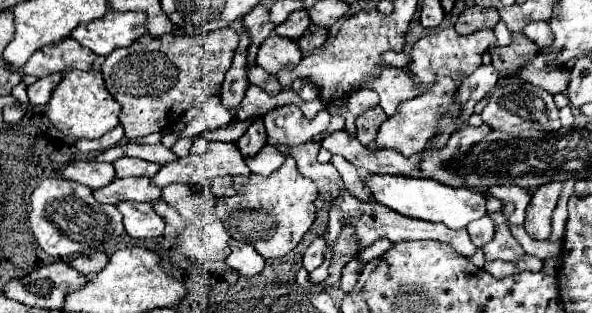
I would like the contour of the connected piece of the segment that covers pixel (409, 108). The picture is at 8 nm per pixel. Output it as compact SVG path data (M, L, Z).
M439 74L435 84L421 96L415 96L411 100L405 100L403 104L399 104L399 112L395 116L389 116L377 136L375 136L375 144L377 144L377 150L381 148L391 148L391 150L397 150L401 152L403 156L413 156L417 154L419 150L423 150L425 142L435 136L435 124L437 124L437 118L443 116L445 112L451 112L453 108L457 108L453 104L453 96L457 92L457 84L453 82L451 76L443 76Z

